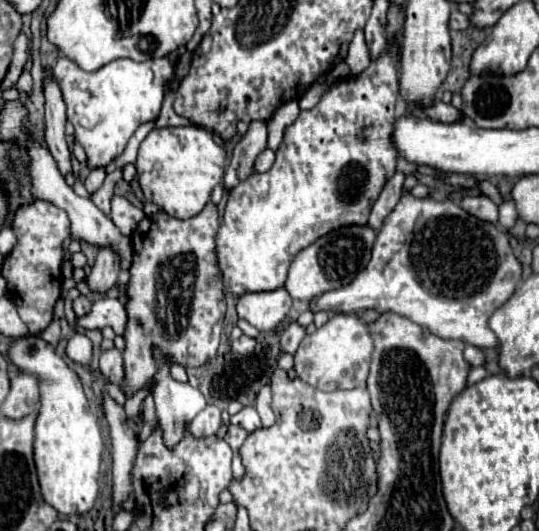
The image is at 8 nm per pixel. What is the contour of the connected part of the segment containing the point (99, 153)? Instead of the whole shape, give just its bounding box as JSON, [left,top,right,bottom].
[52,56,172,168]

